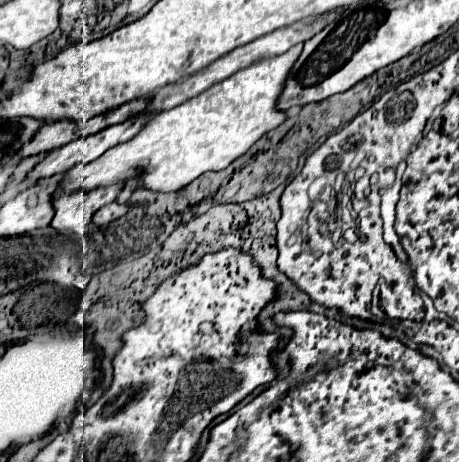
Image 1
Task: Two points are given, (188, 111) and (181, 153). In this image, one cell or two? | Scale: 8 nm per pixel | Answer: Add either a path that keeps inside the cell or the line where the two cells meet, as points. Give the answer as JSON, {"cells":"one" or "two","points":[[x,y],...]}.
{"cells":"one","points":[[183,132]]}

